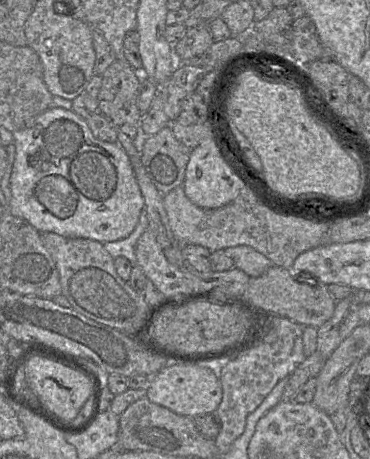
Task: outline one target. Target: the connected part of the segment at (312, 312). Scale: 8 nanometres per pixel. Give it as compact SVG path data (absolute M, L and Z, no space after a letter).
M274 265L261 276L250 277L243 296L235 296L261 313L271 313L287 318L302 327L319 328L333 316L336 300L328 292L327 285L317 282L313 277L301 277L301 279L302 281L297 281L290 274L289 269Z

